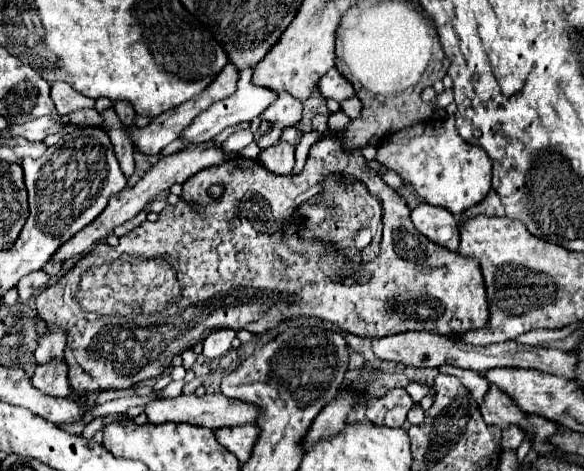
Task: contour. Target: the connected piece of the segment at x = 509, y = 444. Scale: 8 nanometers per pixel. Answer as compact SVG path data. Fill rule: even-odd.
M510 427L510 431L504 431L502 437L502 451L516 451L520 447L520 443L524 441L526 435L522 435L522 431L514 431L514 427Z

